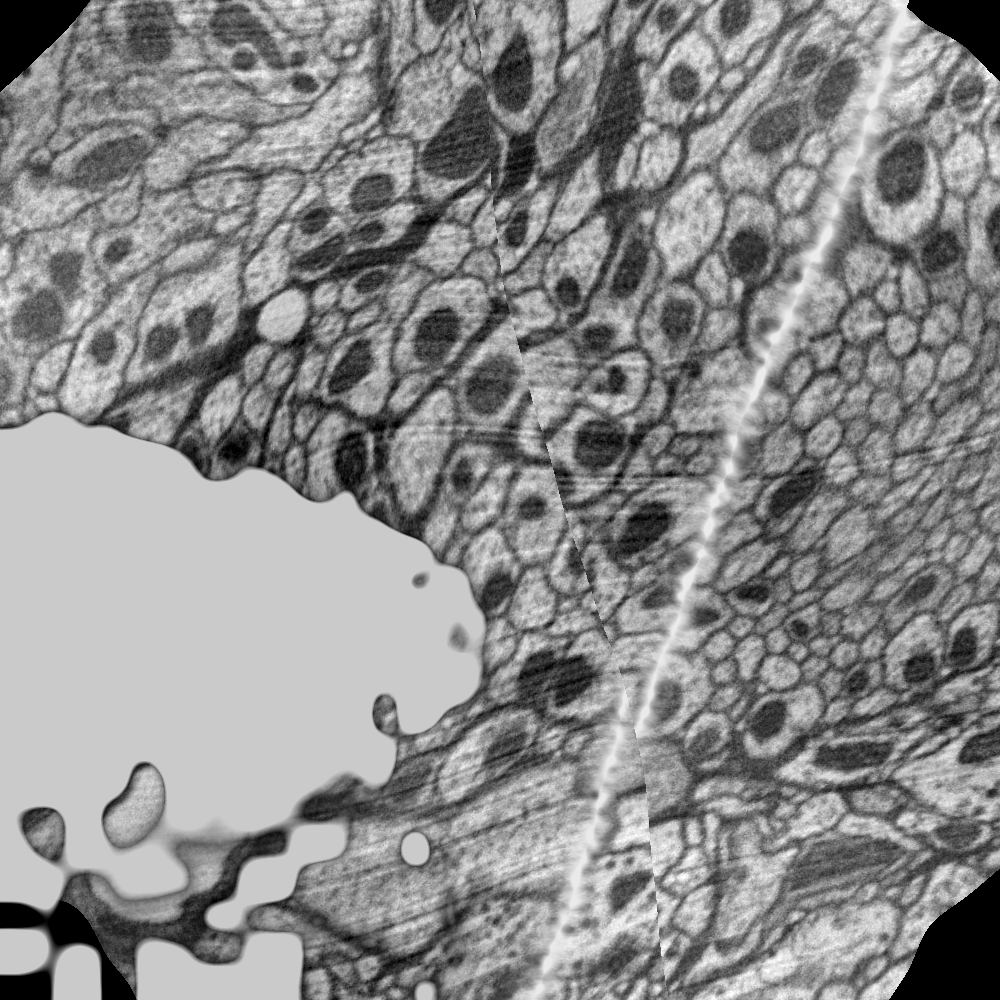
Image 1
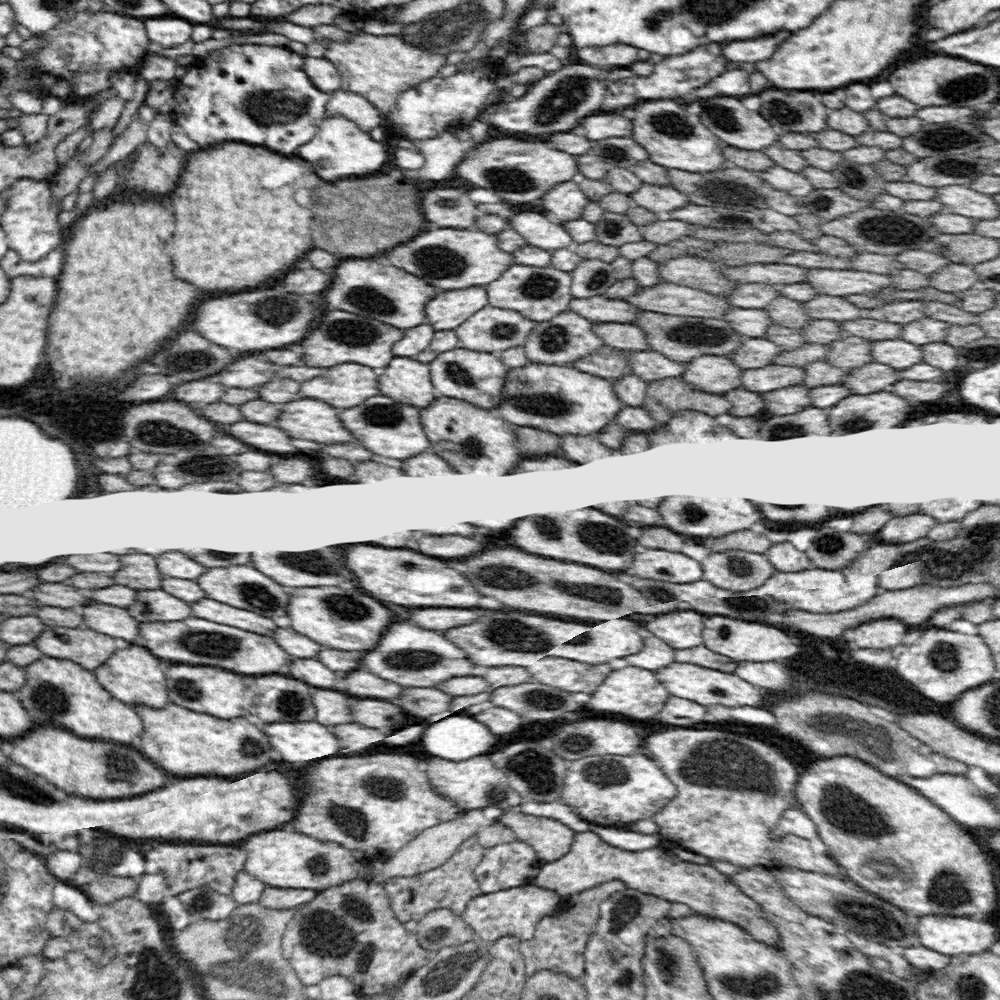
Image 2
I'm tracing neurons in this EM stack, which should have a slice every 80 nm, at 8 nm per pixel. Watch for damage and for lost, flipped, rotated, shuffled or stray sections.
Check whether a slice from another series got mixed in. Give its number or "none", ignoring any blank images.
none

